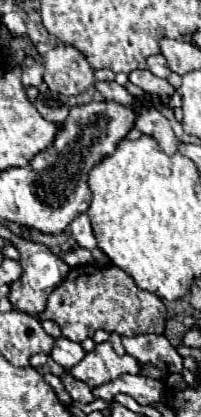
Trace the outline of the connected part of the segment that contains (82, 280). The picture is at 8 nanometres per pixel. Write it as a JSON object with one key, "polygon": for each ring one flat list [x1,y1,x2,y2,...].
{"polygon":[[86,263,86,265,78,265,78,267,70,269,68,277,50,293,48,307,40,315,40,319,56,321,66,339,82,343,84,337,92,337,98,329,104,329,108,333,118,333,118,335,144,335,144,333,162,335,166,329,166,307,164,307,162,299,158,299,156,295,138,289,134,285,134,281,116,265,100,267,94,263]]}

